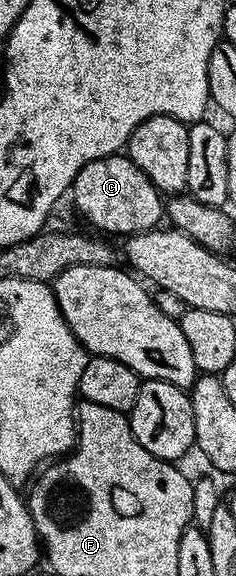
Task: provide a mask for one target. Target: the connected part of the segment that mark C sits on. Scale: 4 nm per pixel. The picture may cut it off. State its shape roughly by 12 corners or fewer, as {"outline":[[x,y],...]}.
{"outline":[[128,155],[95,159],[71,188],[102,234],[156,229],[163,197]]}

